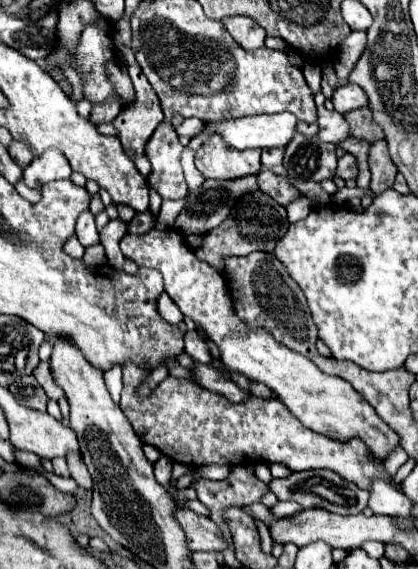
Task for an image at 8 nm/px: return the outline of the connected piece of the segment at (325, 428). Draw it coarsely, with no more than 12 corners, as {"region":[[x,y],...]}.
{"region":[[177,229],[121,251],[163,275],[227,369],[265,383],[305,427],[359,437],[381,461],[399,435],[351,383],[233,311],[225,279]]}

